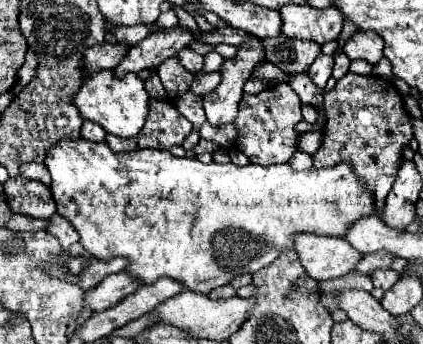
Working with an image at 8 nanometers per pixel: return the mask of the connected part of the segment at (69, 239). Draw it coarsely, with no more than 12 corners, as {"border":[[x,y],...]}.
{"border":[[55,217],[47,231],[67,251],[79,241],[77,231],[63,217]]}

